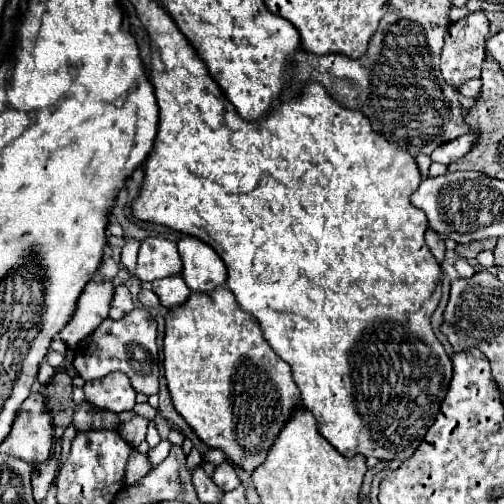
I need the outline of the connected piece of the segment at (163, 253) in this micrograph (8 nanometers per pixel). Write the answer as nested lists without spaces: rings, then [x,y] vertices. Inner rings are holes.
[[[146,238],[138,248],[136,274],[142,282],[174,276],[182,272],[182,260],[174,242],[166,238]]]

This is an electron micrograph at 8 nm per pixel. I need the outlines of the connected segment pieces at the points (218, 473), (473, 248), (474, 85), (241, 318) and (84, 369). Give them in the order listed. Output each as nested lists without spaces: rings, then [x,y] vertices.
[[[222,462],[222,464],[216,466],[216,470],[212,474],[212,480],[222,490],[232,490],[232,488],[240,486],[240,480],[236,476],[236,468],[232,464],[228,464],[228,462]]]
[[[468,242],[468,244],[458,244],[456,246],[456,252],[458,252],[458,256],[462,256],[462,258],[466,258],[466,260],[470,260],[470,258],[476,258],[482,250],[486,250],[488,246],[484,246],[484,244],[480,244],[480,242]]]
[[[468,80],[466,84],[460,84],[458,90],[466,96],[466,98],[476,98],[480,94],[480,80]]]
[[[218,288],[218,292],[214,290],[210,294],[192,292],[186,304],[168,312],[164,370],[176,412],[208,448],[222,450],[228,462],[246,470],[248,474],[252,474],[254,468],[266,460],[266,452],[274,446],[274,438],[278,438],[282,424],[290,420],[294,406],[304,406],[300,400],[300,390],[292,380],[290,366],[276,356],[276,352],[272,352],[262,338],[258,320],[238,306],[228,288]]]
[[[134,308],[130,314],[126,314],[122,320],[104,320],[98,330],[82,340],[76,348],[74,368],[84,380],[96,380],[104,378],[106,374],[120,370],[130,378],[130,384],[136,392],[142,392],[146,396],[158,394],[158,328],[154,318],[144,308]]]

